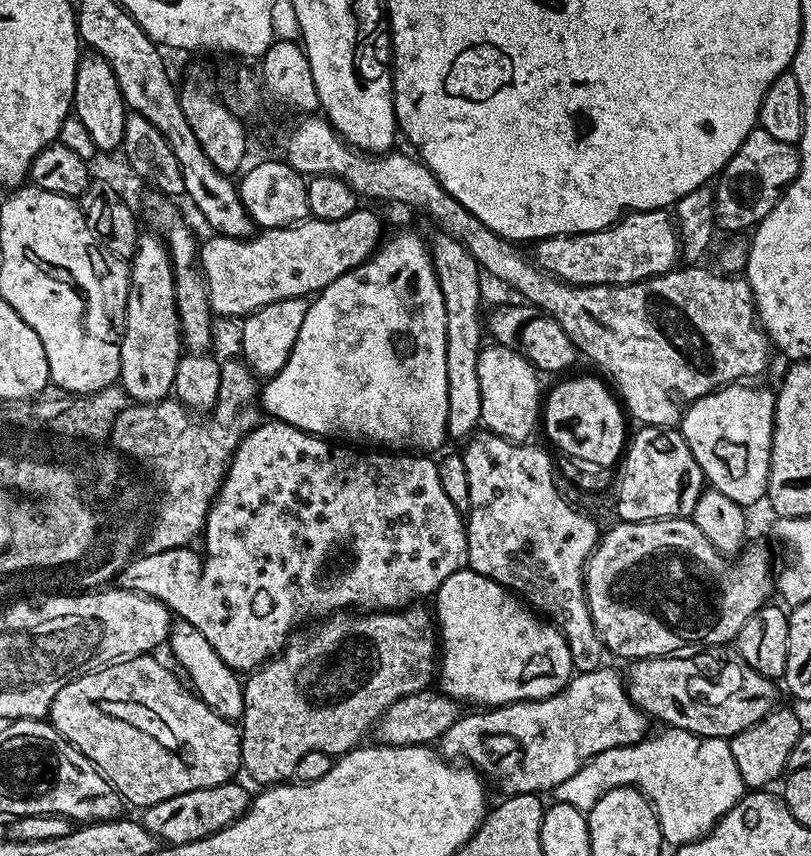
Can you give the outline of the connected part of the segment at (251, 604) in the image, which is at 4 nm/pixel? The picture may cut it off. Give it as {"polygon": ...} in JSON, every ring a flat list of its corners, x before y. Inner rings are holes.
{"polygon":[[269,419,261,422,247,432,240,440,240,445,232,453,232,461,216,499,208,510,204,523,202,541,204,540,204,561,191,547,175,548,174,550,148,552,135,557,116,577,117,587,131,592,142,593,153,600,163,602,169,613,179,619,190,622,194,630,199,630,218,650,218,658,226,662,237,674,248,674,260,665,284,651,295,624,303,620,324,618,333,612,341,610,399,610,413,602,420,602,423,596,431,597,442,586,450,575,463,569,468,563,468,529,465,517,456,509,454,501,448,497,444,484,440,481,440,472,436,469,435,459,424,454,405,454,400,450,364,450,356,446,345,446,331,439,314,436,300,428,290,426,281,420],[244,508,252,508,252,536,244,536]]}

